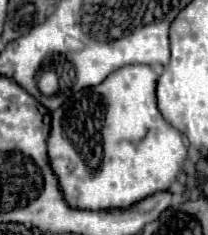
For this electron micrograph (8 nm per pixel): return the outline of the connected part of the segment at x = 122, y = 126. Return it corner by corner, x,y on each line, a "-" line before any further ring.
127,65
111,73
103,83
73,93
57,111
53,111
51,135
47,141
49,161
59,177
63,197
71,207
125,209
151,193
167,191
175,181
187,157
187,147
183,145
181,133
163,121
157,109
155,83
157,73
149,65

